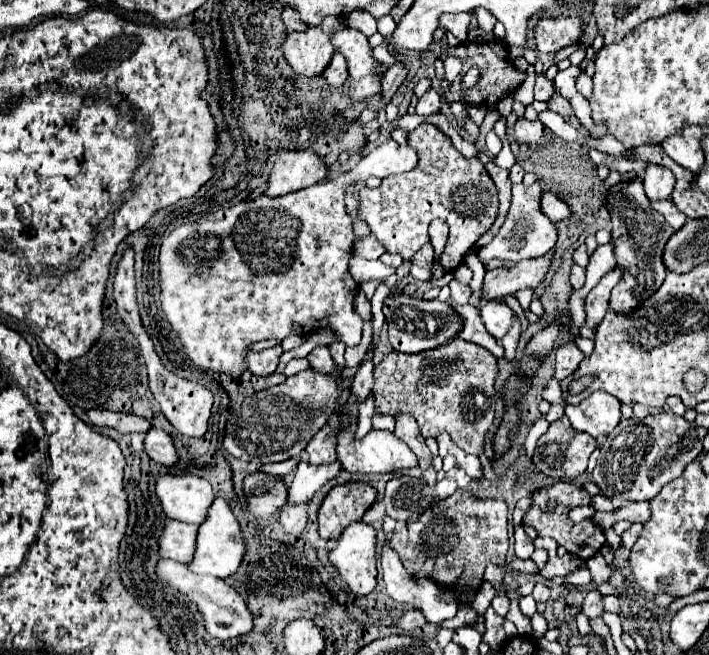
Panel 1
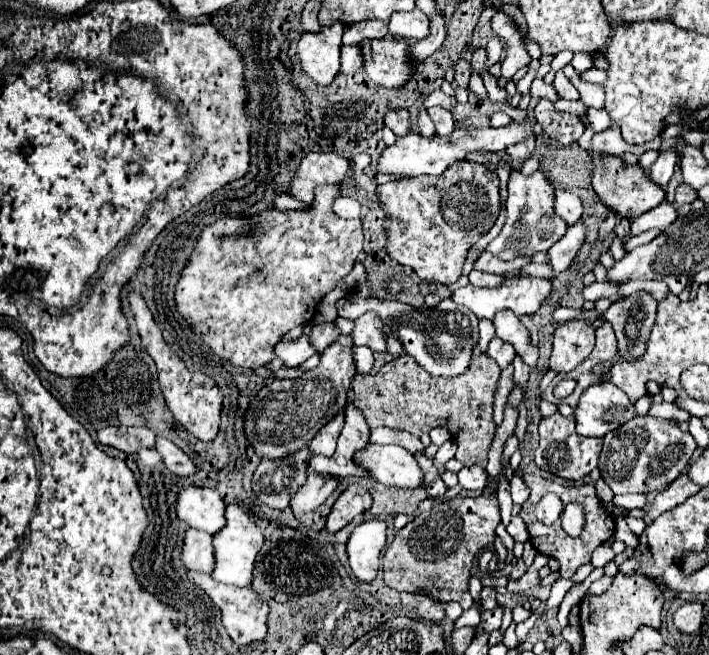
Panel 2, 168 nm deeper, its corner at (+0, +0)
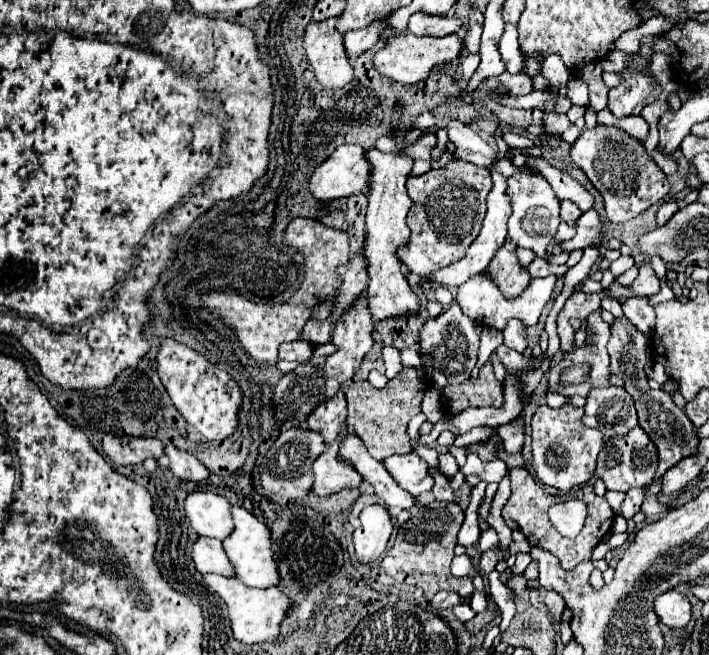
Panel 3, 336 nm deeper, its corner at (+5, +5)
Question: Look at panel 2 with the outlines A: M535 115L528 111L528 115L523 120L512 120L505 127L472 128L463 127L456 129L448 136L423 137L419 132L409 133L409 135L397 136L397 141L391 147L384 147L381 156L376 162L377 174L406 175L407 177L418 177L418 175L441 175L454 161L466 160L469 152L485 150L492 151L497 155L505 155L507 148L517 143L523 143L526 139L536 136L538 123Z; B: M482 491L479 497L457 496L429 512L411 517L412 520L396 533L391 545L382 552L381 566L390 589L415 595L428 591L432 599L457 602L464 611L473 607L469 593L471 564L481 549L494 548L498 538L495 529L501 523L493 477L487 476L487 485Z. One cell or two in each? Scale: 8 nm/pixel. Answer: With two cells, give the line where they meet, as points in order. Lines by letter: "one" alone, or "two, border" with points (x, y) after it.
A: one
B: one

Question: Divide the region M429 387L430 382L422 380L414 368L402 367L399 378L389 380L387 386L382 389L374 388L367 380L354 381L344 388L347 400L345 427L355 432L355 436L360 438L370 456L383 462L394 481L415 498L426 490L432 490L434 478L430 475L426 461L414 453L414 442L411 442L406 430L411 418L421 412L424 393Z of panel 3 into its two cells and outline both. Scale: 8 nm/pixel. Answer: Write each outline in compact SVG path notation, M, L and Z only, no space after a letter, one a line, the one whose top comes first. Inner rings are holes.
M402 367L399 378L389 380L382 389L374 388L367 380L354 381L344 388L347 400L345 427L355 432L375 460L382 461L393 454L409 454L413 452L414 442L411 442L406 431L408 422L421 412L424 393L429 387L430 382L422 380L416 370L409 367Z
M393 454L382 460L384 467L391 474L394 481L400 487L408 490L415 498L420 494L431 491L434 486L434 478L430 475L429 466L420 458L419 454Z

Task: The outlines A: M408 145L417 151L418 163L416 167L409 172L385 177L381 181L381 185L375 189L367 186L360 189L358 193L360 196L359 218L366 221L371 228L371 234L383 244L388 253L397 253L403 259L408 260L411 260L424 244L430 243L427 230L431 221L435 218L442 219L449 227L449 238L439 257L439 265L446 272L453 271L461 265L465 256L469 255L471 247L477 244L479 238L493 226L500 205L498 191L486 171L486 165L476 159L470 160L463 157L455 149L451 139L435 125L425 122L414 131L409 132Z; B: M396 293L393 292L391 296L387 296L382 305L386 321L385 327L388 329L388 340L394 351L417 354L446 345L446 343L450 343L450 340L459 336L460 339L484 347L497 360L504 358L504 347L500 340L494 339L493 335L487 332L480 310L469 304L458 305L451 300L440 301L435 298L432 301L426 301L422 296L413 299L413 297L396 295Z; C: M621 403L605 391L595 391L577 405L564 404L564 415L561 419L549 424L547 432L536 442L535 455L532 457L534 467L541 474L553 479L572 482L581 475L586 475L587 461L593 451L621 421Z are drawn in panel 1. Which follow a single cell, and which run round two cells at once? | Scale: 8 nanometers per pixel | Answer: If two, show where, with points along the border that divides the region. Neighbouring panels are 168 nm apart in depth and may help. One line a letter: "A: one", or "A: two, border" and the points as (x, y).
A: one
B: two, border (452, 302), (452, 307), (461, 317), (461, 328), (457, 333), (458, 335)
C: two, border (564, 413), (575, 430), (588, 433), (598, 440)

